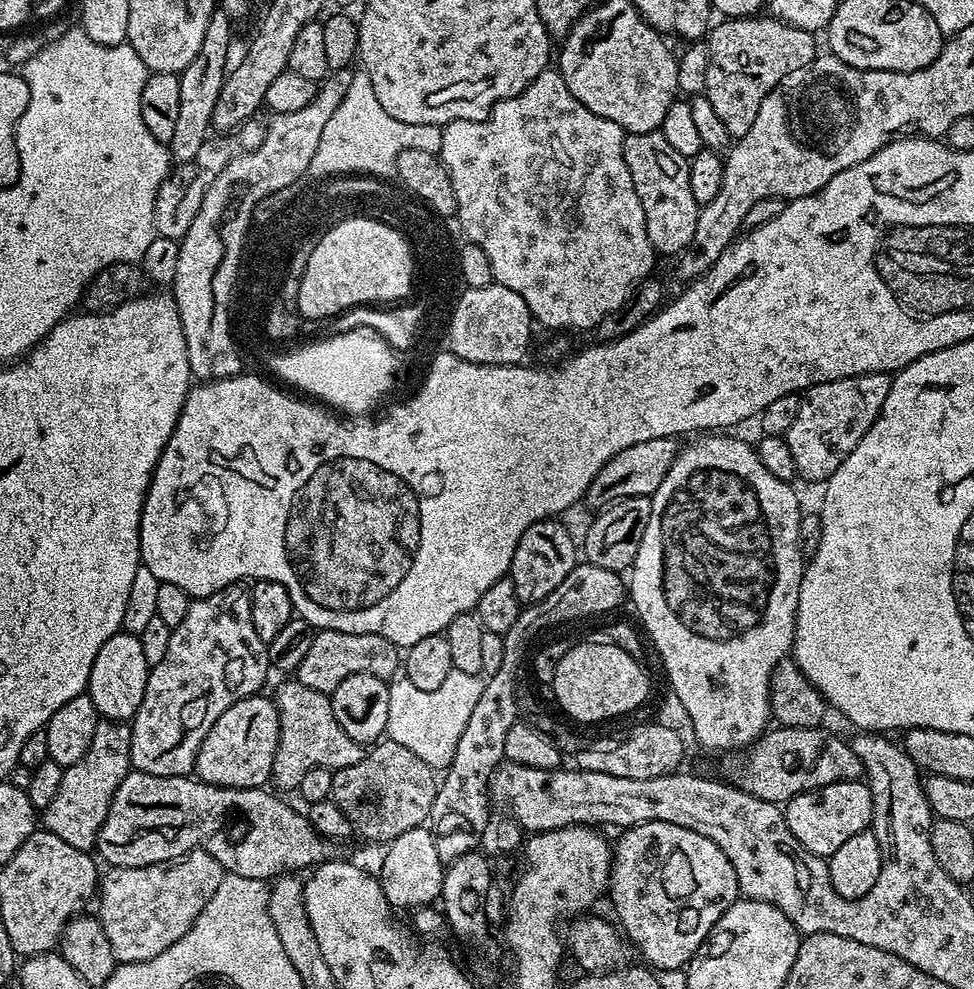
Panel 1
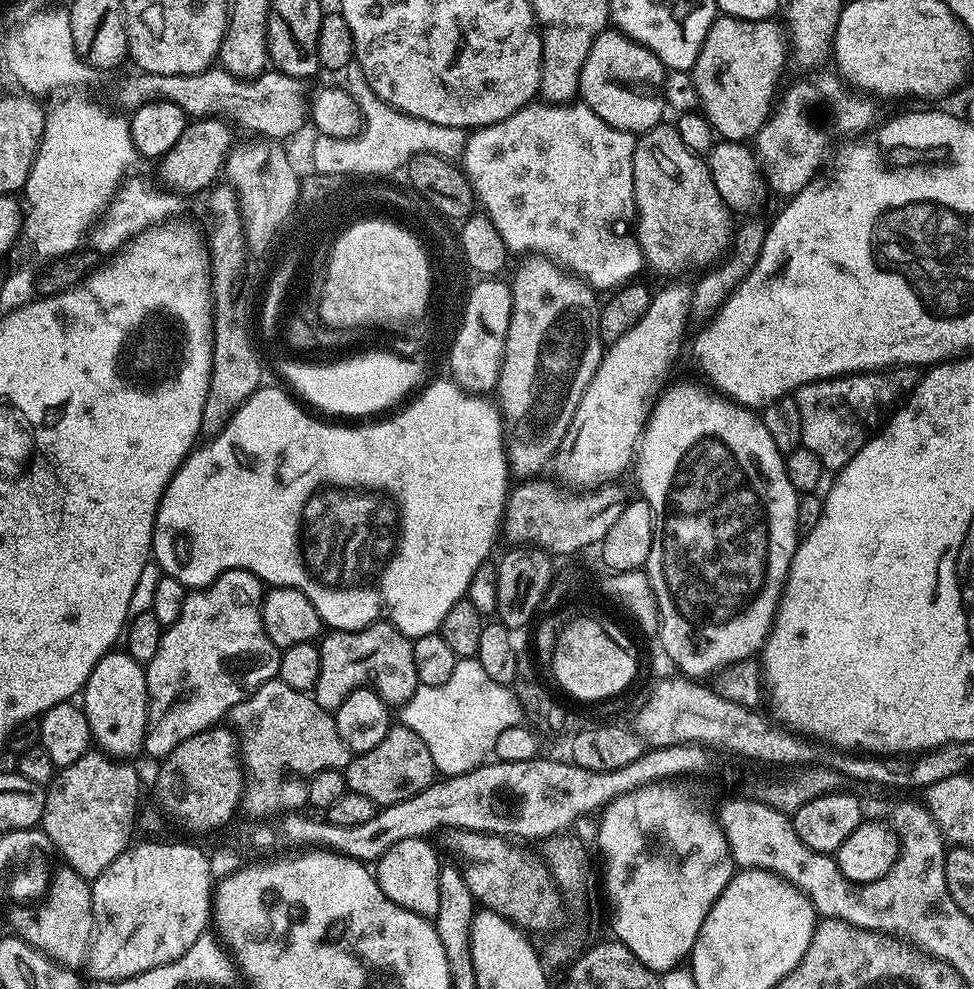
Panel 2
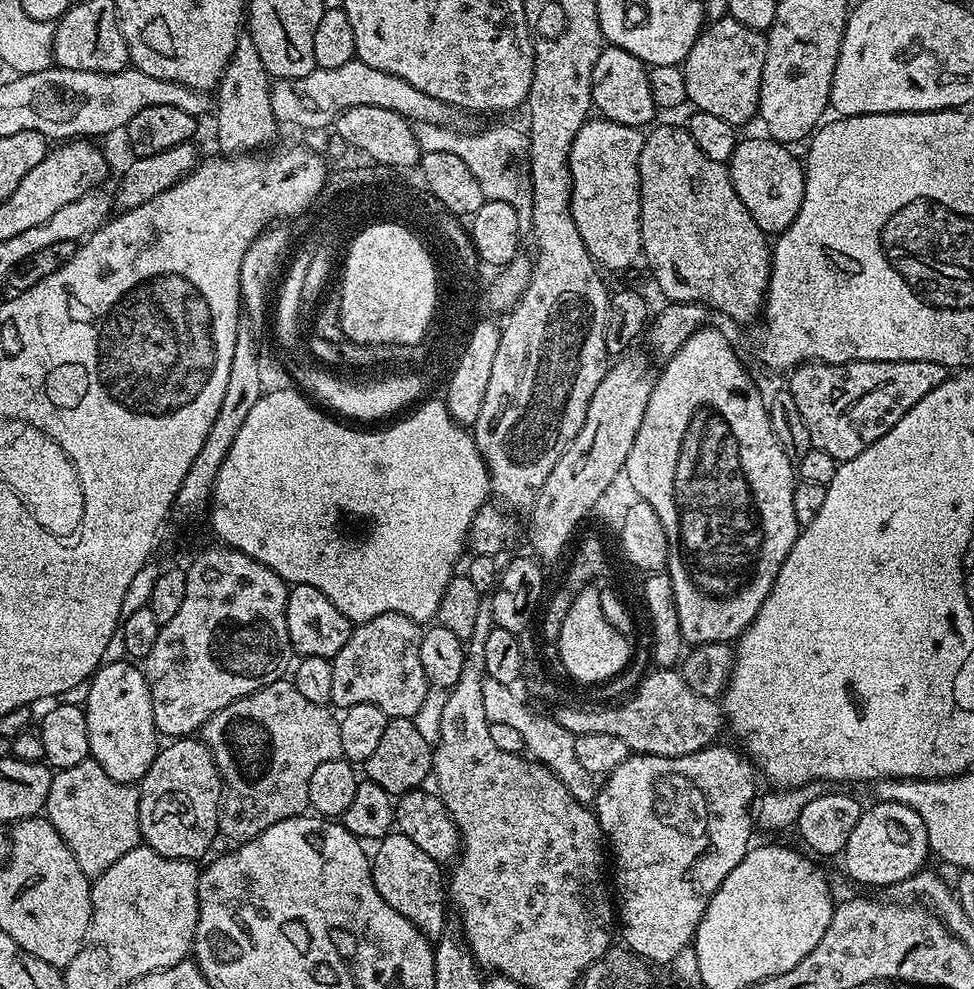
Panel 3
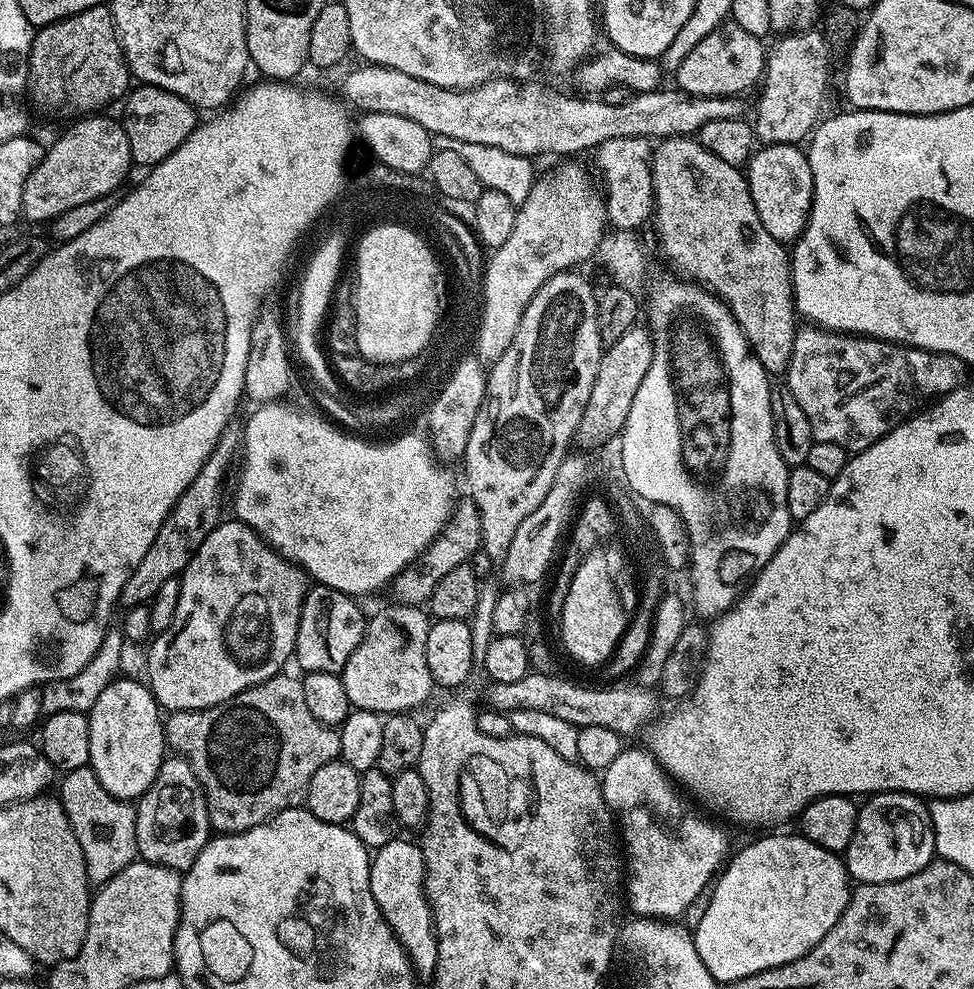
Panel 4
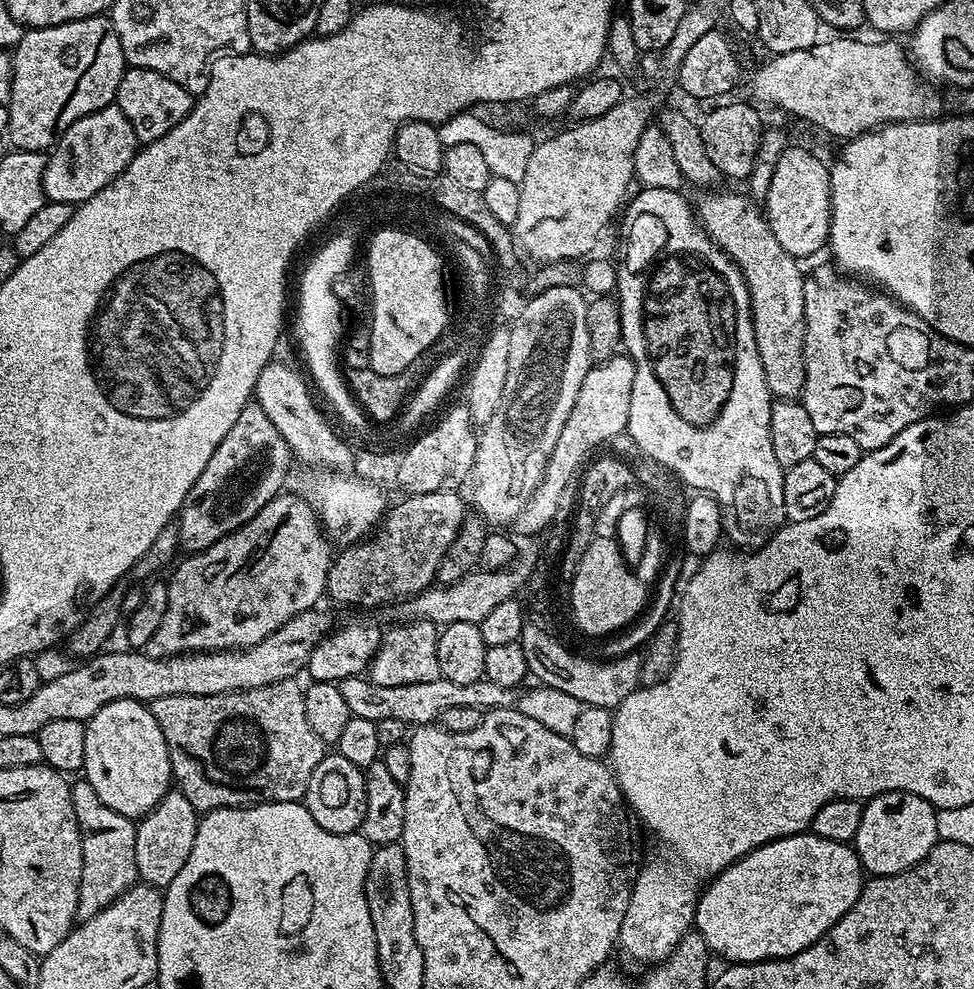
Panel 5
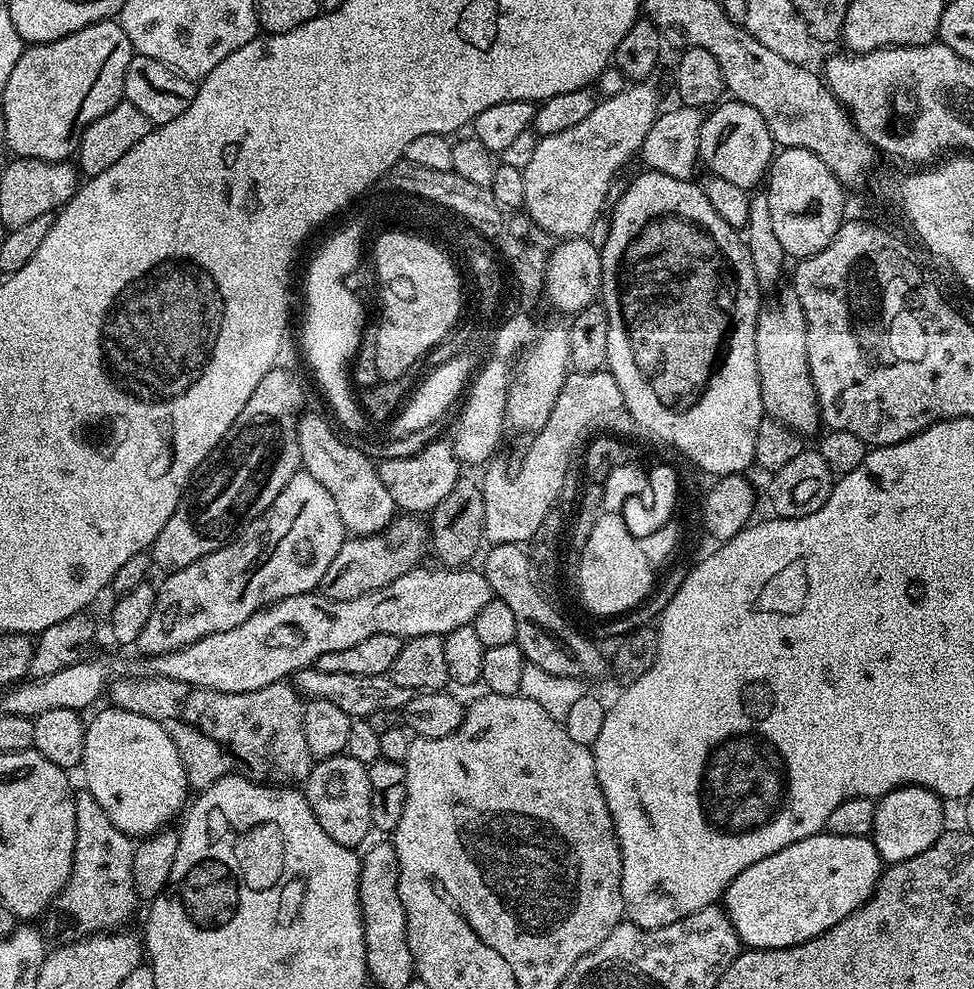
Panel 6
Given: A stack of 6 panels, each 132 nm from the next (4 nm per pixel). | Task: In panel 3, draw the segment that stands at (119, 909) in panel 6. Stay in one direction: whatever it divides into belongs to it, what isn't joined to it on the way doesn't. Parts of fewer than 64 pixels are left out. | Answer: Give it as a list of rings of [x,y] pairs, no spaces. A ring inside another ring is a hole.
[[[89,758],[53,775],[44,812],[70,854],[74,854],[74,862],[82,866],[82,874],[95,878],[141,843],[139,805],[140,790],[136,784],[114,782],[97,760]]]

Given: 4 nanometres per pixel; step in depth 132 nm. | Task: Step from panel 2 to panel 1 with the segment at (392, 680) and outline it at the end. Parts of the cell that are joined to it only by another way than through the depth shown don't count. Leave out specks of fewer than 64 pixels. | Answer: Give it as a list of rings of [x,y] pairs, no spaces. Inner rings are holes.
[[[329,628],[317,631],[310,642],[310,650],[294,673],[294,679],[310,690],[331,693],[350,674],[374,674],[388,682],[401,671],[402,652],[395,644],[374,634],[346,634]],[[396,672],[396,673],[395,673]]]

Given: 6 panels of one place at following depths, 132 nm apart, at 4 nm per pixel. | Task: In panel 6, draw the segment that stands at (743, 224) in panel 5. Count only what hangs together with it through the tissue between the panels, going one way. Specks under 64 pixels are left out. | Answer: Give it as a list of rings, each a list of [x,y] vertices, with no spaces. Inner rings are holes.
[[[791,286],[781,287],[779,292],[776,308],[765,307],[756,320],[754,346],[762,406],[771,419],[808,438],[811,432],[821,431],[822,421],[806,354],[806,314],[802,310],[802,302],[798,302],[798,294]]]

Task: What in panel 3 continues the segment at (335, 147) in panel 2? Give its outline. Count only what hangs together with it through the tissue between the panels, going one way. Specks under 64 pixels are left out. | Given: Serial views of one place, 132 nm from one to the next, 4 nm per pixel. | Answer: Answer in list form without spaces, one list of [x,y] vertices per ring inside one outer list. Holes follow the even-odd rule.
[[[416,124],[414,131],[421,153],[458,154],[458,158],[462,158],[462,162],[470,166],[470,174],[478,178],[478,186],[482,186],[484,199],[510,202],[510,206],[514,206],[518,214],[521,229],[531,229],[532,185],[526,182],[521,168],[522,161],[530,152],[529,137],[525,133],[523,136],[518,129],[511,128],[508,124],[496,124],[493,128],[484,128],[481,132],[470,133],[469,136],[464,132],[451,132],[452,130],[448,126]],[[520,159],[522,159],[521,164]]]

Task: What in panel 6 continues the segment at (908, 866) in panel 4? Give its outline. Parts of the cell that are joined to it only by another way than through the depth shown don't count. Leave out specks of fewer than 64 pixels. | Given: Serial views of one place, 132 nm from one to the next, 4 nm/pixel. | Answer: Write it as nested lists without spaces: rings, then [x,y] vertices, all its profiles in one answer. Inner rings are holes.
[[[919,786],[894,788],[876,800],[876,813],[871,840],[878,850],[881,861],[897,864],[914,854],[922,854],[945,831],[944,808],[941,797]]]

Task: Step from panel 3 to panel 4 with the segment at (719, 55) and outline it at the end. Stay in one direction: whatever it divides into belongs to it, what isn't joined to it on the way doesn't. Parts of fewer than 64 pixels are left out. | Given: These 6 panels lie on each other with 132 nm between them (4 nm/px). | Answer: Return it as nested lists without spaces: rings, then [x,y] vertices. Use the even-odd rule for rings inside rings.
[[[729,18],[710,31],[710,34],[682,60],[682,64],[674,73],[675,87],[681,92],[688,93],[689,96],[740,96],[747,88],[755,89],[761,83],[766,67],[766,44],[764,48],[764,43],[761,37],[742,30],[742,26],[738,26]]]

